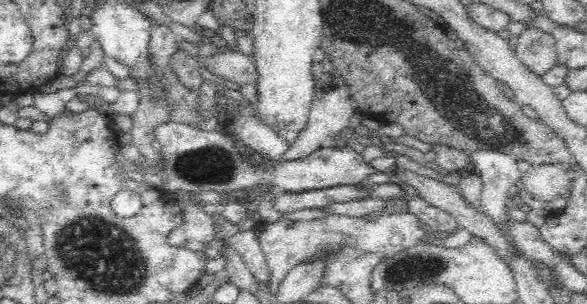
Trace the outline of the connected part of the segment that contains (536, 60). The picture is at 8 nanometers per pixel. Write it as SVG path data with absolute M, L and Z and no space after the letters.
M535 27L524 29L514 46L516 59L528 70L542 76L556 67L555 38Z

